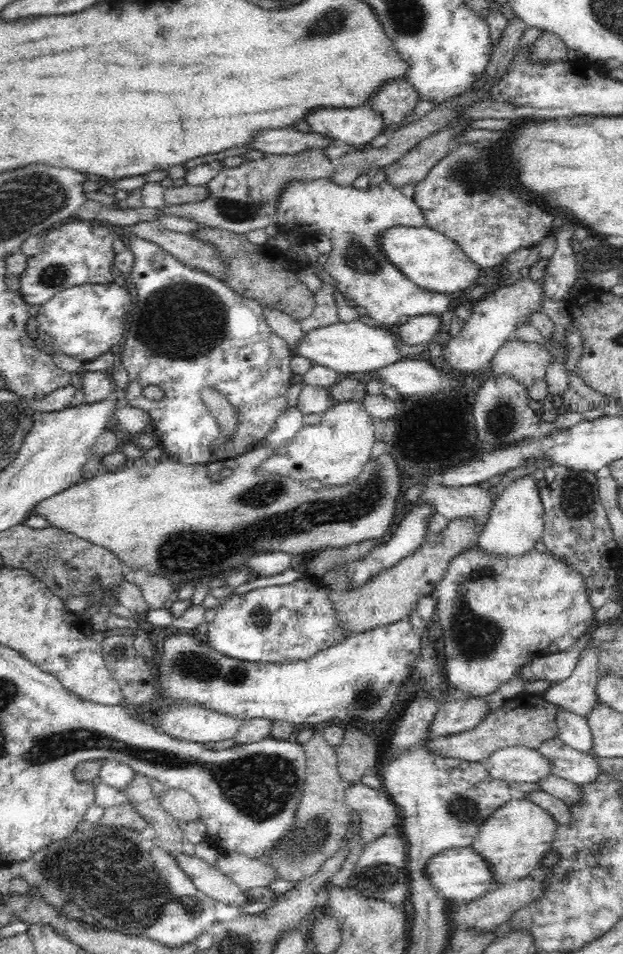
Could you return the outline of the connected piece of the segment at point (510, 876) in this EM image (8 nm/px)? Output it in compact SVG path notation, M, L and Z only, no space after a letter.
M514 796L482 822L471 848L489 864L493 879L498 885L510 884L528 877L530 872L539 866L540 860L551 850L557 826L558 822L546 809L540 808L540 805L527 798Z

